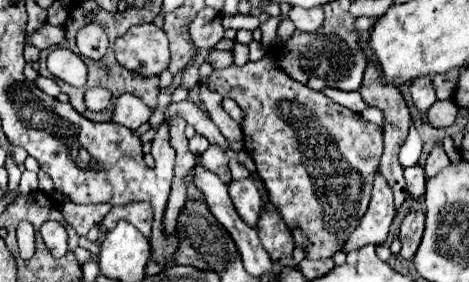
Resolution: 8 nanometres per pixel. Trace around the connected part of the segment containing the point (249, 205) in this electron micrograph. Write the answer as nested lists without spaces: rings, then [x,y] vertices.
[[[252,177],[236,179],[236,181],[232,181],[228,185],[228,189],[230,189],[230,199],[232,199],[238,215],[244,219],[244,223],[256,227],[256,221],[258,221],[258,215],[260,215],[260,207],[262,207],[256,181]]]

